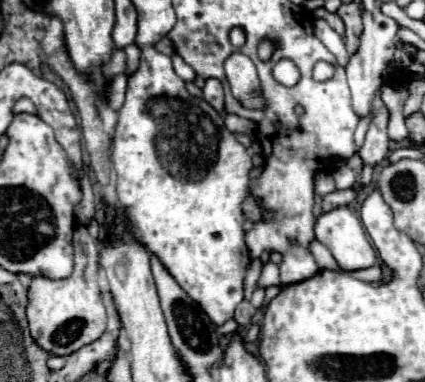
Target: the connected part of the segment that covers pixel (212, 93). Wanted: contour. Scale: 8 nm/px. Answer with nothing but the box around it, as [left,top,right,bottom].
[202,79,226,115]

